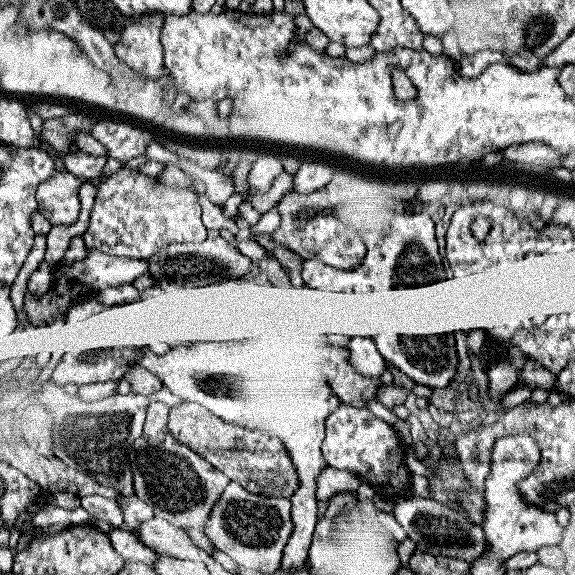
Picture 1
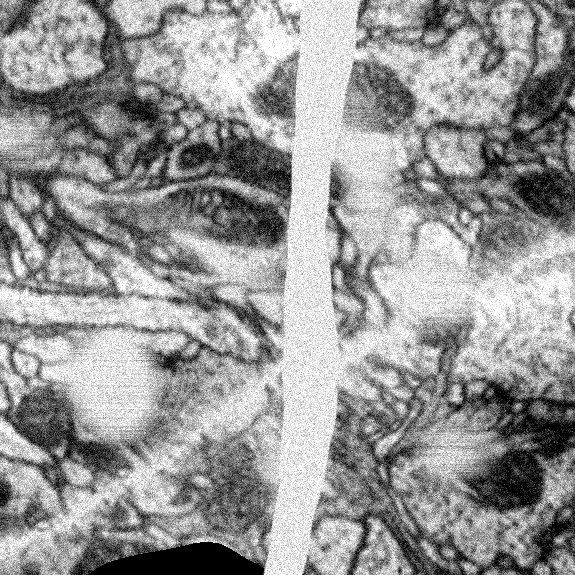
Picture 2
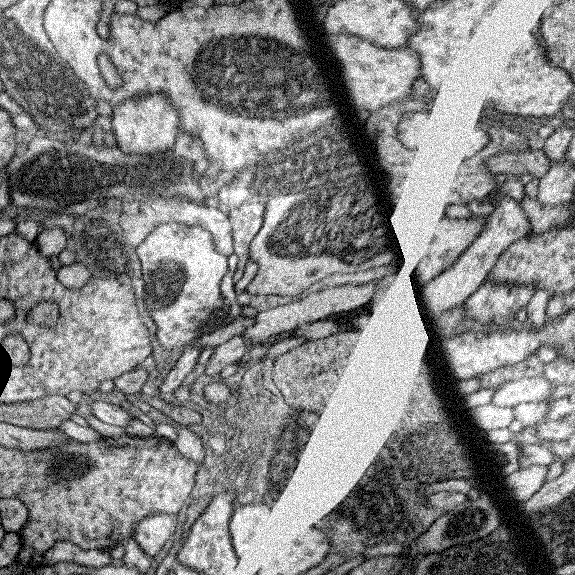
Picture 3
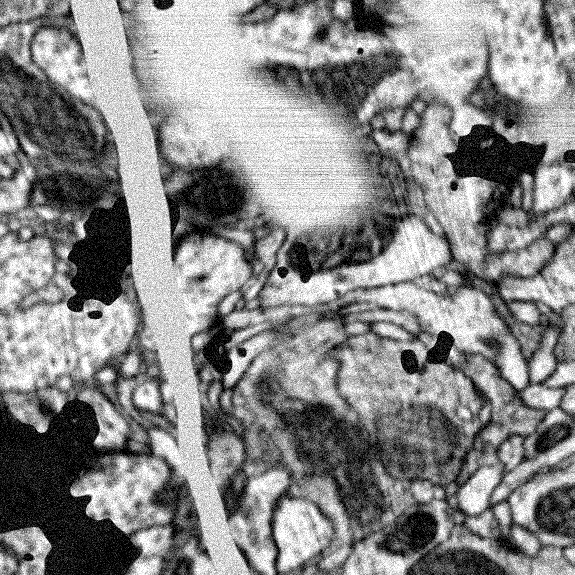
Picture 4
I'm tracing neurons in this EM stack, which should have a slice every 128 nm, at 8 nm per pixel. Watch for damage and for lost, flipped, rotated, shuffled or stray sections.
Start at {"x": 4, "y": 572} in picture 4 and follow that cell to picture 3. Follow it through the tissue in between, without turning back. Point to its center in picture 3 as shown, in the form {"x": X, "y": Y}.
{"x": 14, "y": 515}

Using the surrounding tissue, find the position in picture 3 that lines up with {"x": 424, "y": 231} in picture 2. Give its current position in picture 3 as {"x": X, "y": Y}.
{"x": 183, "y": 230}

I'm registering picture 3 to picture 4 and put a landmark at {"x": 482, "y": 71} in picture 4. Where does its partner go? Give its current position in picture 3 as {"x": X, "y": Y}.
{"x": 424, "y": 75}

